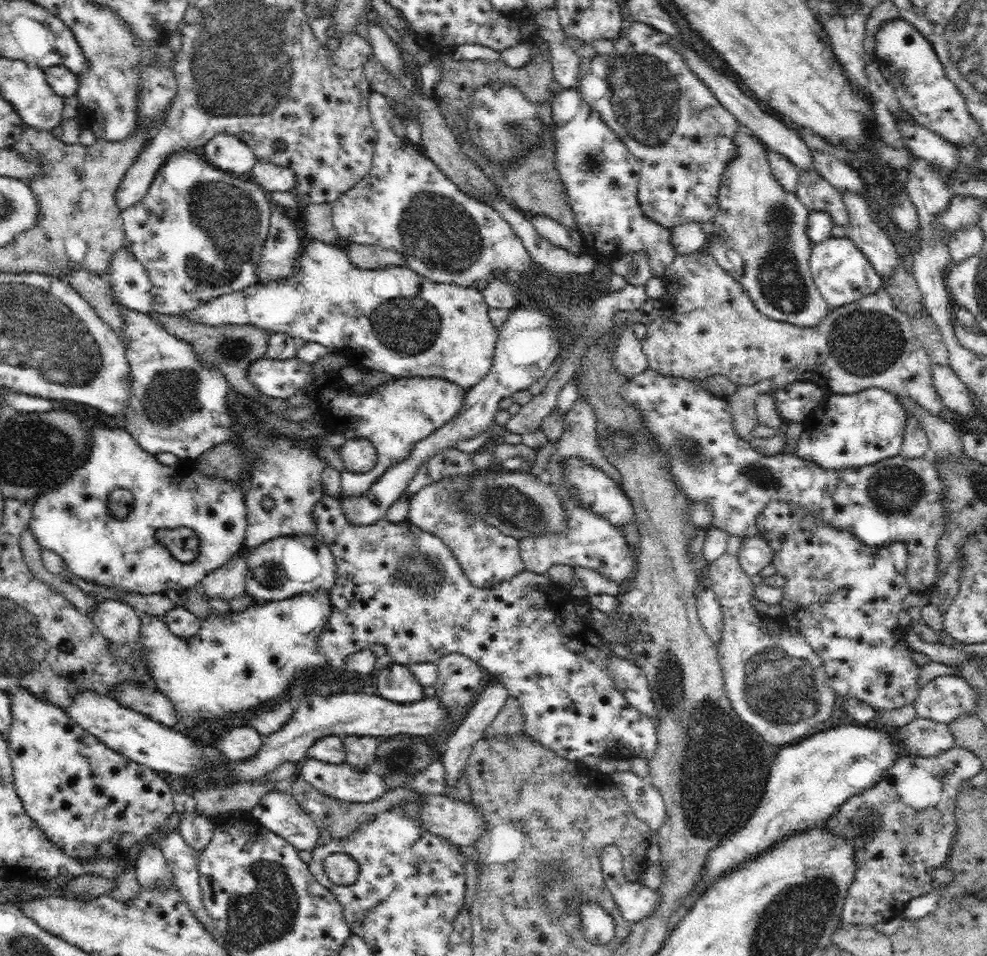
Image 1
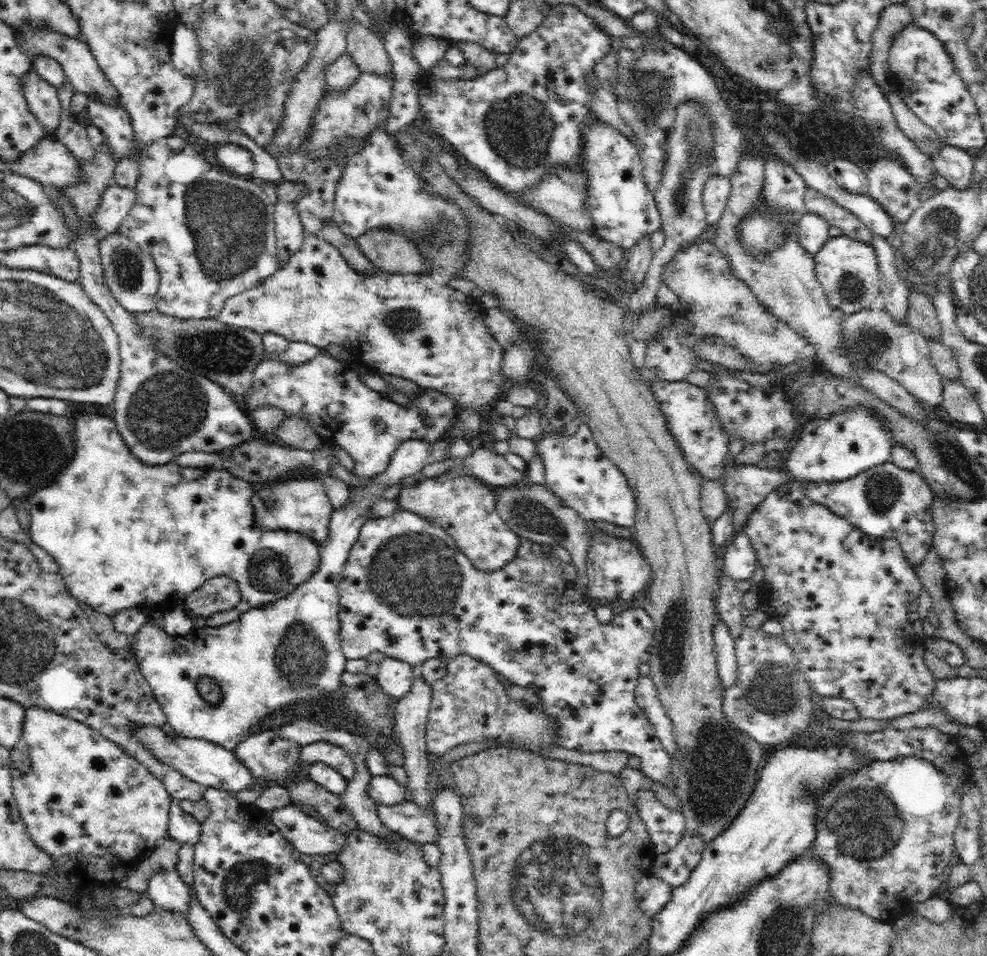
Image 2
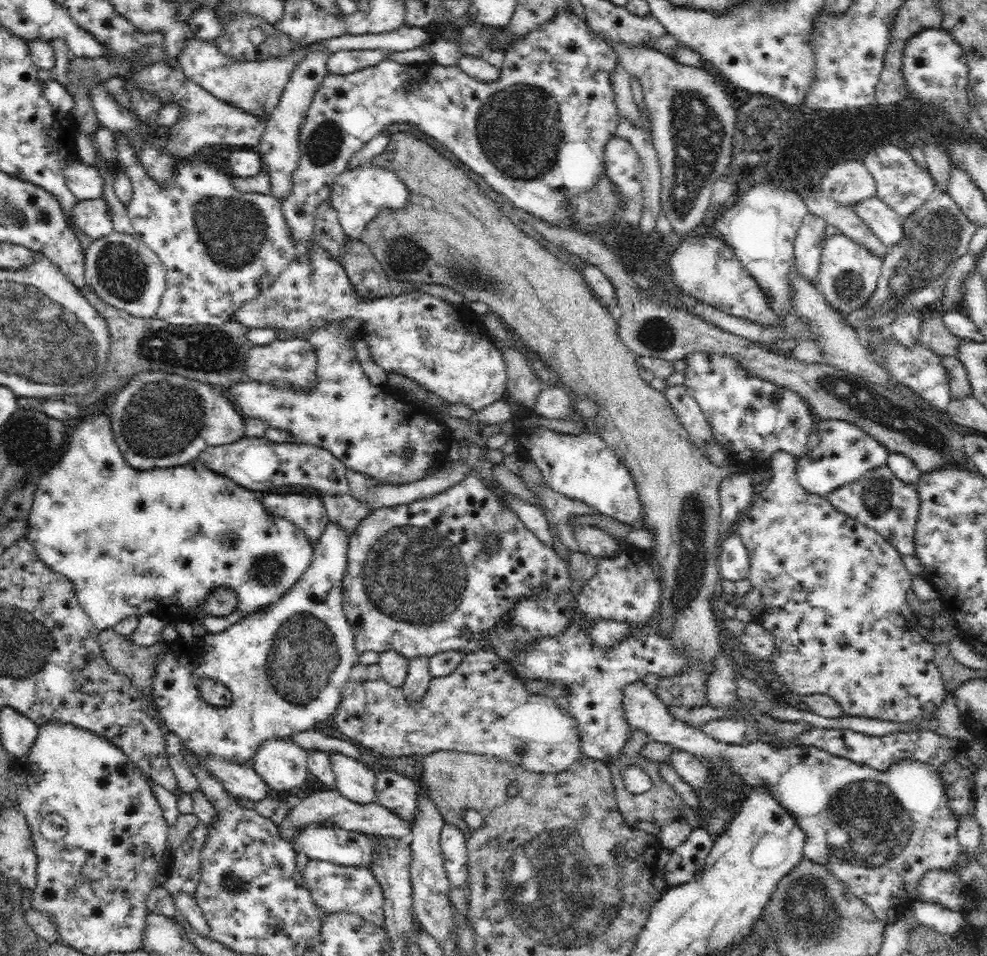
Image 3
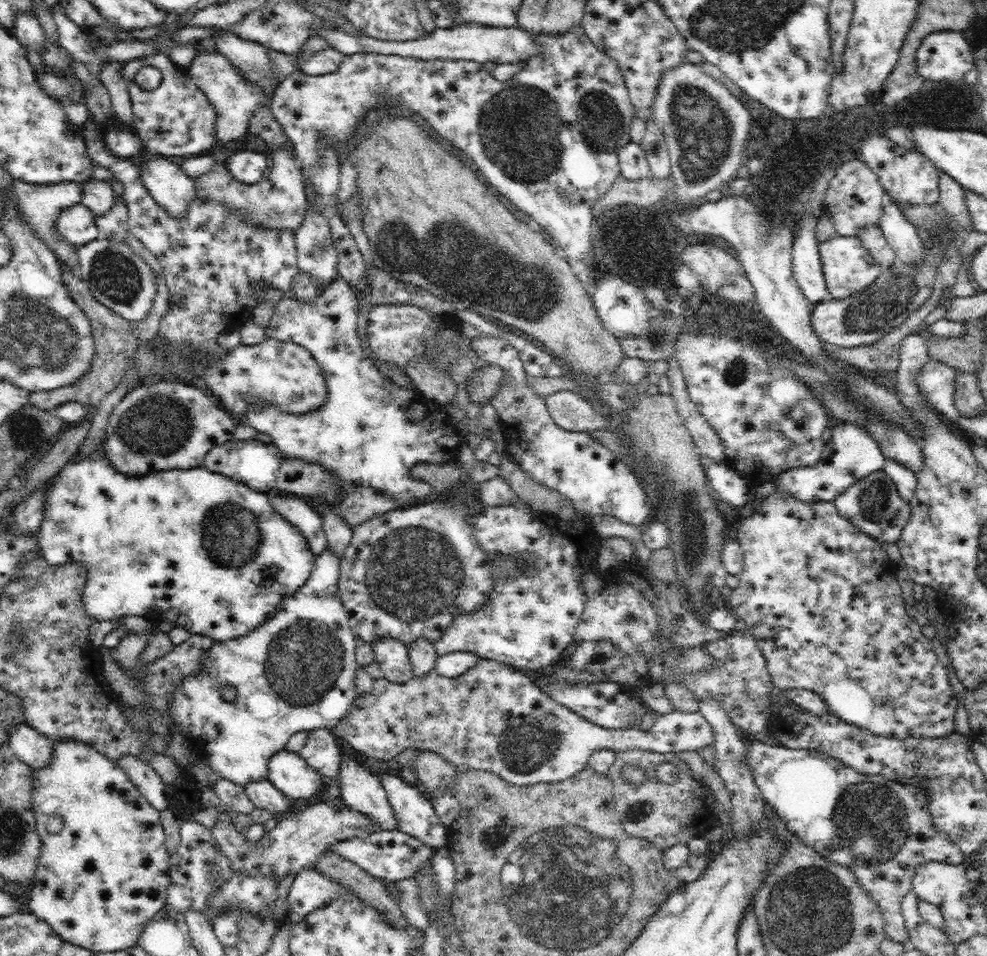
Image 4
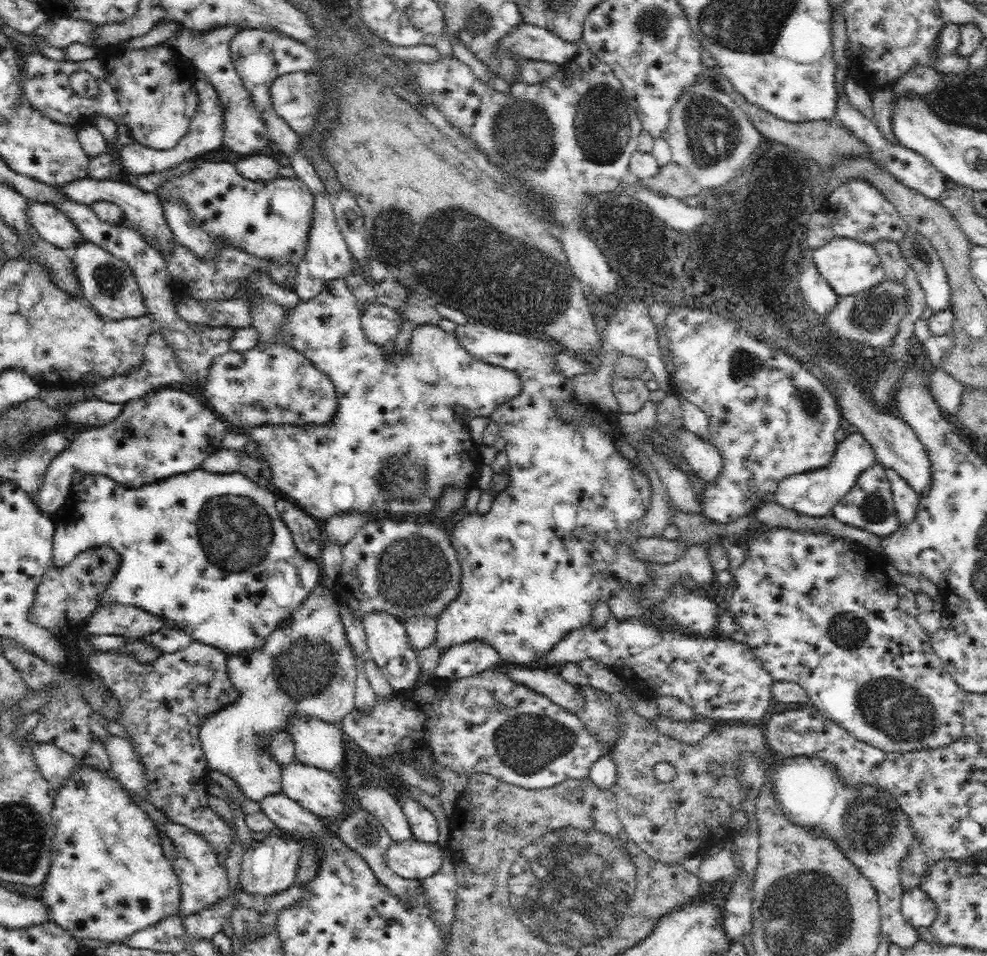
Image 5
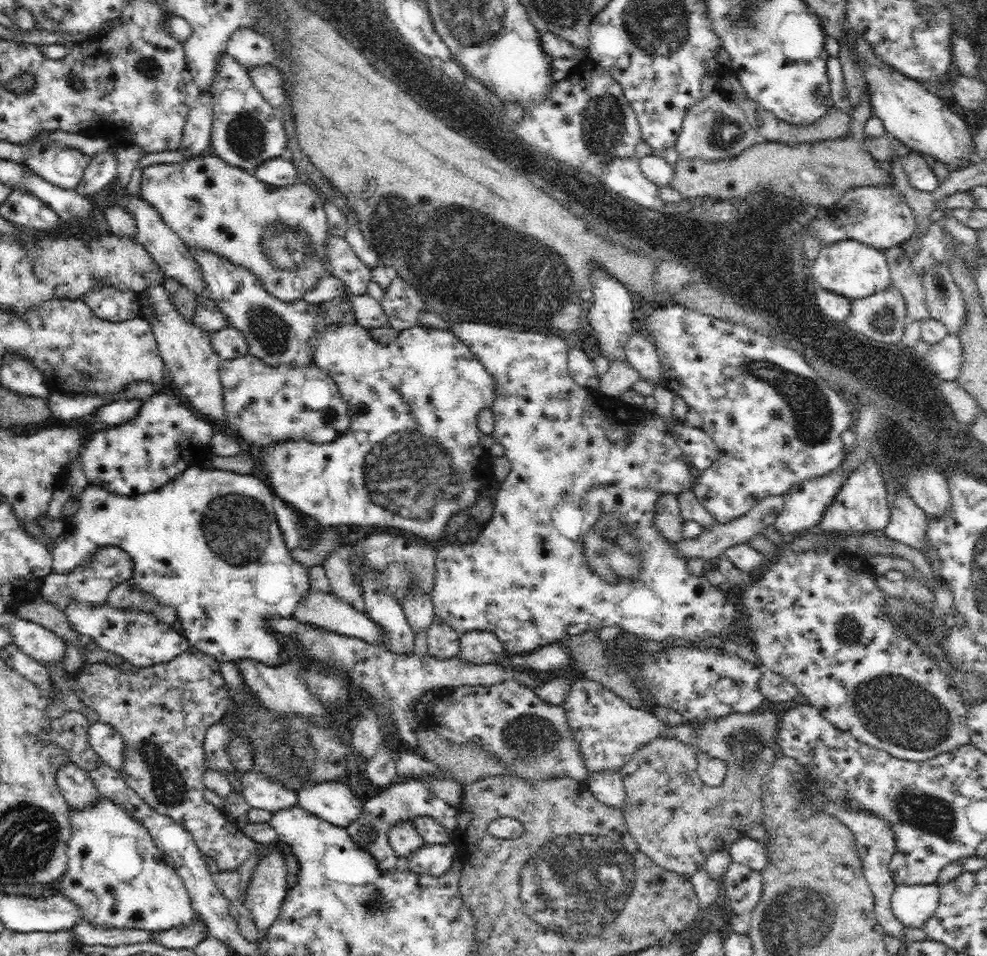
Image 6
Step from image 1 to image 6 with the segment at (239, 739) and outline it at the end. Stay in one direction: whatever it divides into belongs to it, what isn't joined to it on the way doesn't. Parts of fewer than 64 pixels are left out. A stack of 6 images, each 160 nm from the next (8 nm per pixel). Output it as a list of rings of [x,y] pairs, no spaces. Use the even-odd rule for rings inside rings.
[[[344,781],[302,787],[297,792],[297,799],[305,811],[344,828],[360,817],[363,811],[363,801],[354,795]]]

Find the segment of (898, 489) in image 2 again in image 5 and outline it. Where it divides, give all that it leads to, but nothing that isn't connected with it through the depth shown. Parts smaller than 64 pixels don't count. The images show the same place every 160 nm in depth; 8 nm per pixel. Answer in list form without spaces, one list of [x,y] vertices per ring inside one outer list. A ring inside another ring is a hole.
[[[876,462],[858,476],[856,484],[850,492],[840,499],[833,507],[833,514],[841,523],[851,524],[853,527],[863,528],[881,537],[888,537],[900,527],[898,513],[896,513],[894,497],[884,465]]]

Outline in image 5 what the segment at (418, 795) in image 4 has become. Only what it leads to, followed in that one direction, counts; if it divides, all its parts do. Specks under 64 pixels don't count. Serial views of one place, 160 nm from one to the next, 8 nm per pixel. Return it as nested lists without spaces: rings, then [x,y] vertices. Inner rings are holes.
[[[406,793],[399,803],[408,819],[412,838],[419,842],[436,843],[439,839],[438,822],[432,812],[416,802],[411,793]]]

